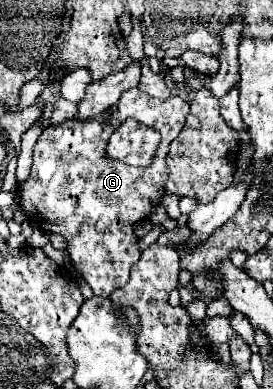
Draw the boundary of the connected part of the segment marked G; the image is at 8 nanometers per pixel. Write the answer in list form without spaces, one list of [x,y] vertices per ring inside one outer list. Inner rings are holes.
[[[130,88],[122,92],[116,110],[108,110],[106,116],[84,122],[66,120],[62,124],[50,124],[36,140],[30,176],[16,190],[20,206],[36,228],[66,238],[74,268],[90,284],[96,296],[108,298],[112,290],[122,288],[128,282],[130,268],[142,254],[134,224],[148,218],[152,208],[158,206],[164,196],[164,180],[168,176],[164,158],[168,144],[180,134],[186,116],[188,102],[180,96],[158,100],[138,88]],[[126,118],[150,124],[150,128],[156,128],[162,136],[150,168],[128,166],[106,154],[112,130]]]

